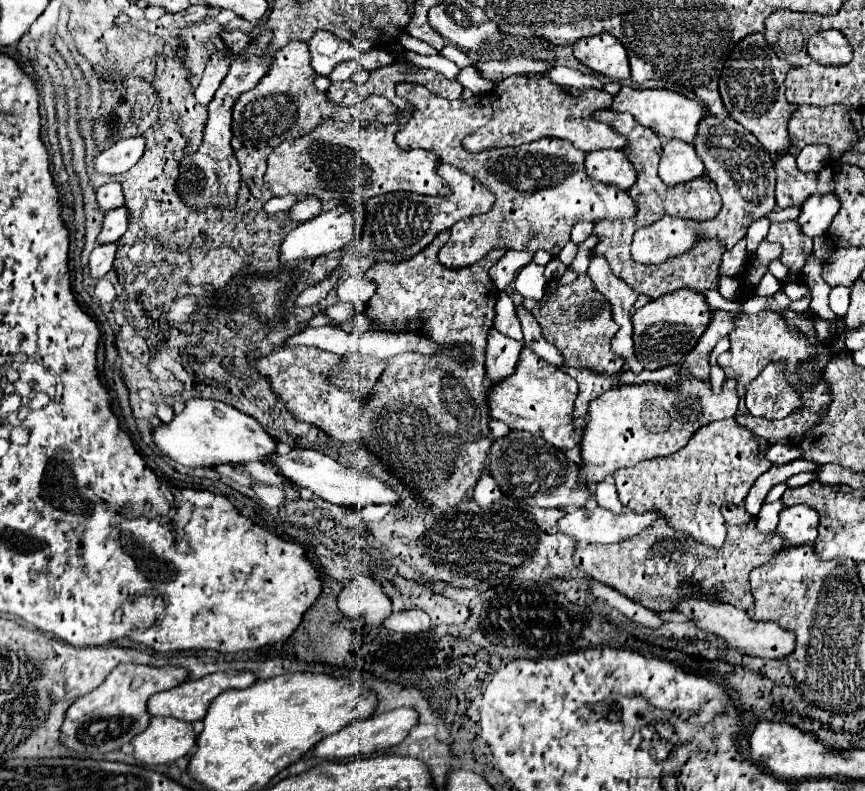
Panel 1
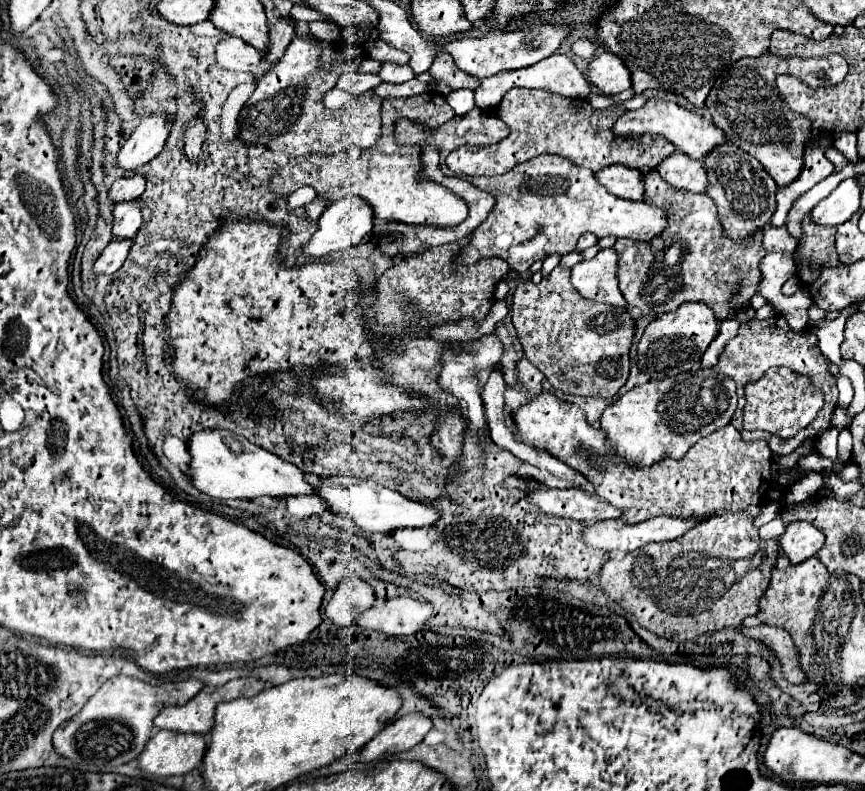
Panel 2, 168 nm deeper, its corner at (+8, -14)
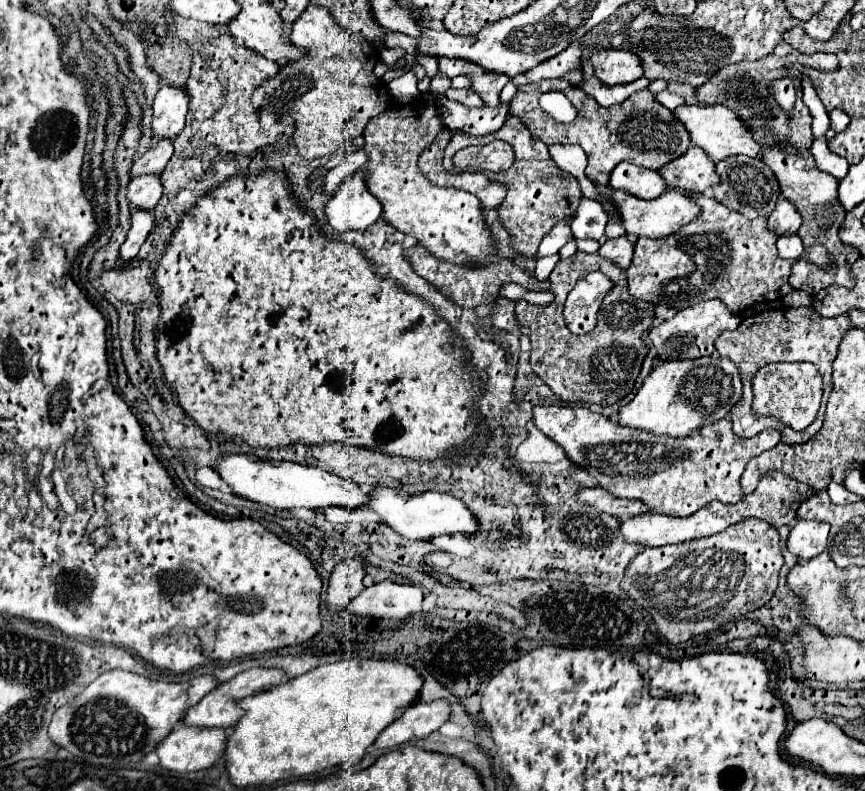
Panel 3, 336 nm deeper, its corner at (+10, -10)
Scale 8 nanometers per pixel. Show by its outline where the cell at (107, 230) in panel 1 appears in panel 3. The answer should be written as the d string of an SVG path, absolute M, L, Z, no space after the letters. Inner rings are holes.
M160 174L134 178L134 180L130 180L128 190L126 190L126 198L128 198L130 206L136 210L154 210L160 196L162 196Z

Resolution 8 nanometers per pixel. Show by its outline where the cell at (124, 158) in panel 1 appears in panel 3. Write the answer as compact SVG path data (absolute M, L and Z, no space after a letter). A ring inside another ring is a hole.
M162 84L154 96L152 110L152 138L156 142L164 138L176 138L184 128L184 118L188 112L186 88Z

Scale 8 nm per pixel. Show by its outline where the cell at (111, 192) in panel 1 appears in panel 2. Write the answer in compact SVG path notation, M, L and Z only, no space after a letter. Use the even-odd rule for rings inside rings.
M134 174L130 178L118 178L110 188L110 198L114 202L128 202L140 198L144 190L146 190L144 174Z

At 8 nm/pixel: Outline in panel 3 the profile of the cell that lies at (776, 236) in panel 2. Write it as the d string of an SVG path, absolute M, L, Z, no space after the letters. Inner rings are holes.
M780 200L778 206L774 208L774 212L768 218L768 228L770 232L774 232L776 236L782 234L796 234L800 228L800 214L794 210L794 206L790 206L790 202Z

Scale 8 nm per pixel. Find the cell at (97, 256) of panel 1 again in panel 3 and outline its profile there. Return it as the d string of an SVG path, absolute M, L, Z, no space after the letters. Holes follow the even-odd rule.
M132 210L130 230L128 230L126 240L120 246L120 254L118 254L118 258L122 262L128 262L128 260L132 260L138 254L142 242L146 240L146 234L154 228L154 218L152 216L154 214L146 212L146 210Z

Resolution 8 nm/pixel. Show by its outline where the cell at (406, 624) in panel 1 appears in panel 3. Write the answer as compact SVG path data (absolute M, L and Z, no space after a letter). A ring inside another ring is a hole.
M380 582L362 590L362 594L350 602L350 612L356 616L406 620L422 612L422 598L424 594L418 586Z

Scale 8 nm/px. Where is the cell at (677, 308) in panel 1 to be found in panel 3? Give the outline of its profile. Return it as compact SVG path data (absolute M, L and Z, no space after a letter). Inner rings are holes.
M706 300L686 310L680 310L674 318L664 320L660 326L652 328L648 332L648 344L658 352L658 362L698 360L702 356L710 356L714 352L714 340L724 330L736 330L738 324L740 324L740 318L730 314L726 306L722 306L722 302Z

